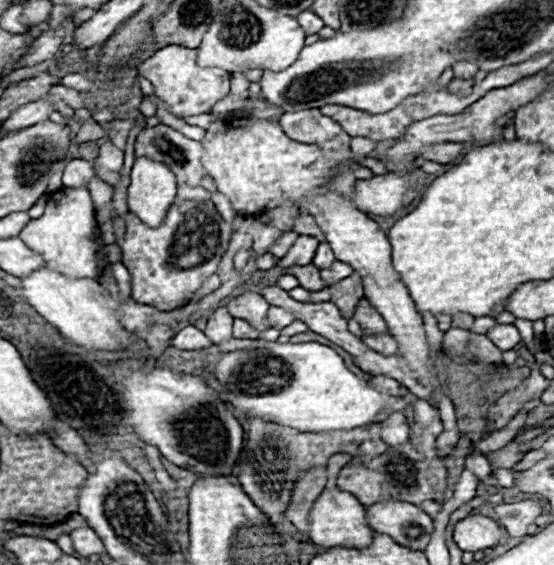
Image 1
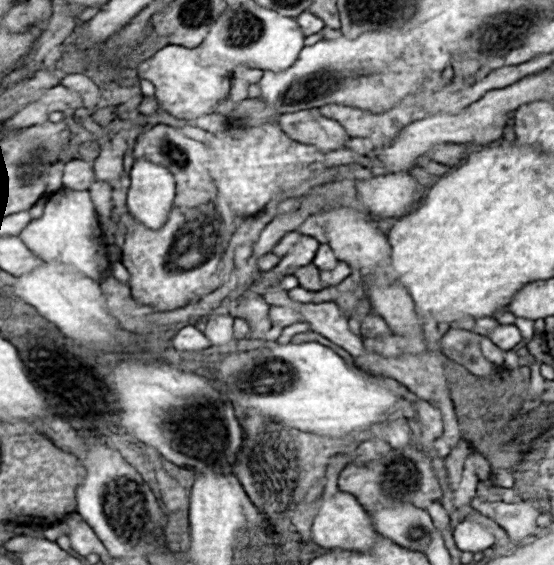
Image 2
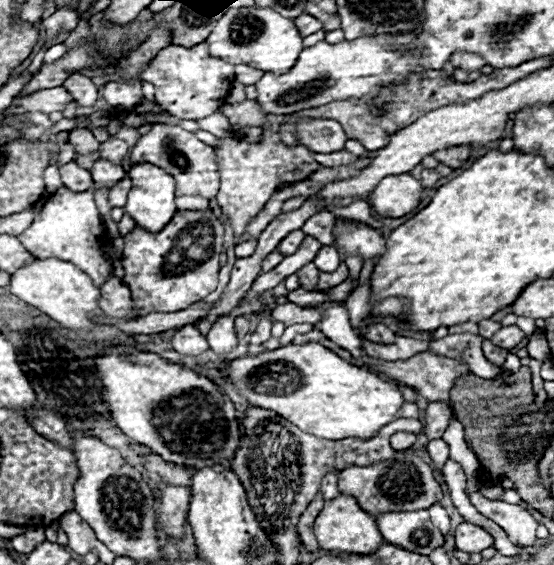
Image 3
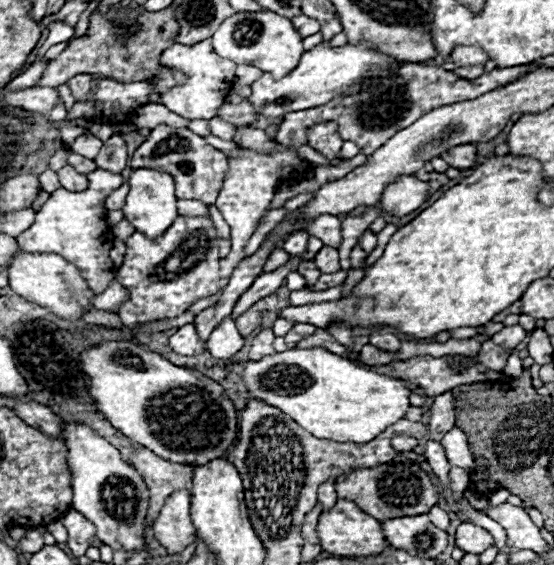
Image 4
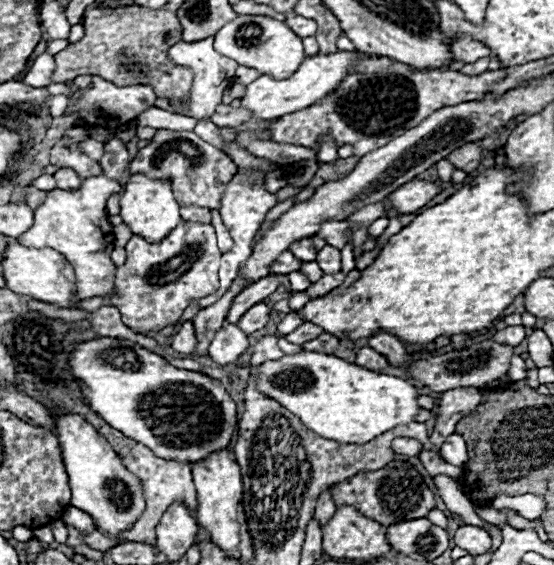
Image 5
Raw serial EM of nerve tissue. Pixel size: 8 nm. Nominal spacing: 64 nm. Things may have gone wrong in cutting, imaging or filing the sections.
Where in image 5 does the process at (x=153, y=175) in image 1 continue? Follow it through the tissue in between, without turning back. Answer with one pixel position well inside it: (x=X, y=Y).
(x=148, y=206)

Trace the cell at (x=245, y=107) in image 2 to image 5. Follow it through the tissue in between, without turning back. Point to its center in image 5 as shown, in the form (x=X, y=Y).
(x=226, y=116)

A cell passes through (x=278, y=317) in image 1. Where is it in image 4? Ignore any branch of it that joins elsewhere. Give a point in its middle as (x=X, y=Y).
(x=467, y=258)

